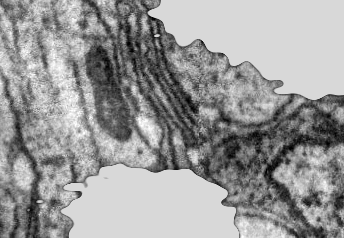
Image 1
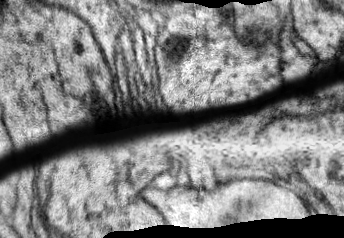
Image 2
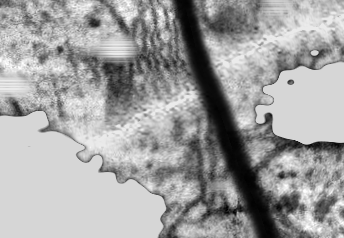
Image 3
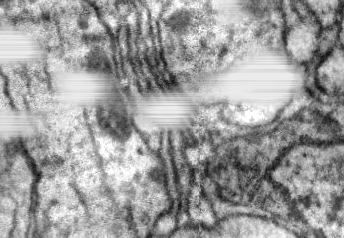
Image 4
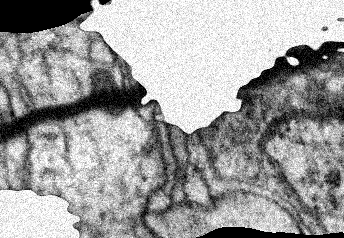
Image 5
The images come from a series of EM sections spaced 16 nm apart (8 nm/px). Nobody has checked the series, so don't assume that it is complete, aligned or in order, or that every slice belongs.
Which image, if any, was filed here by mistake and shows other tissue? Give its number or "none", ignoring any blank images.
none

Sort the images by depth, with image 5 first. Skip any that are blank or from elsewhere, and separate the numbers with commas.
5, 1, 4, 2, 3

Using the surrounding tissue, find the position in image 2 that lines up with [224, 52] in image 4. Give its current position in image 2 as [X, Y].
[218, 71]

